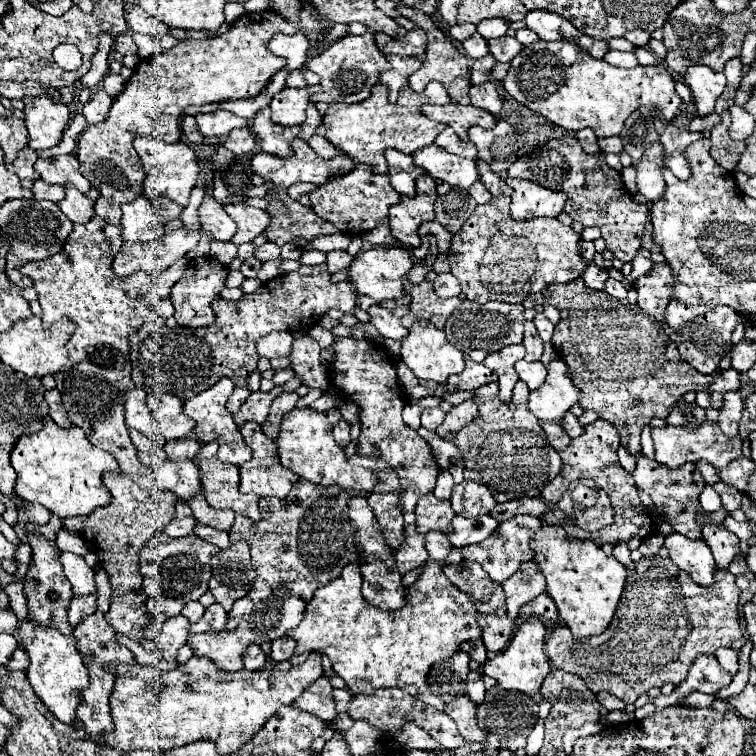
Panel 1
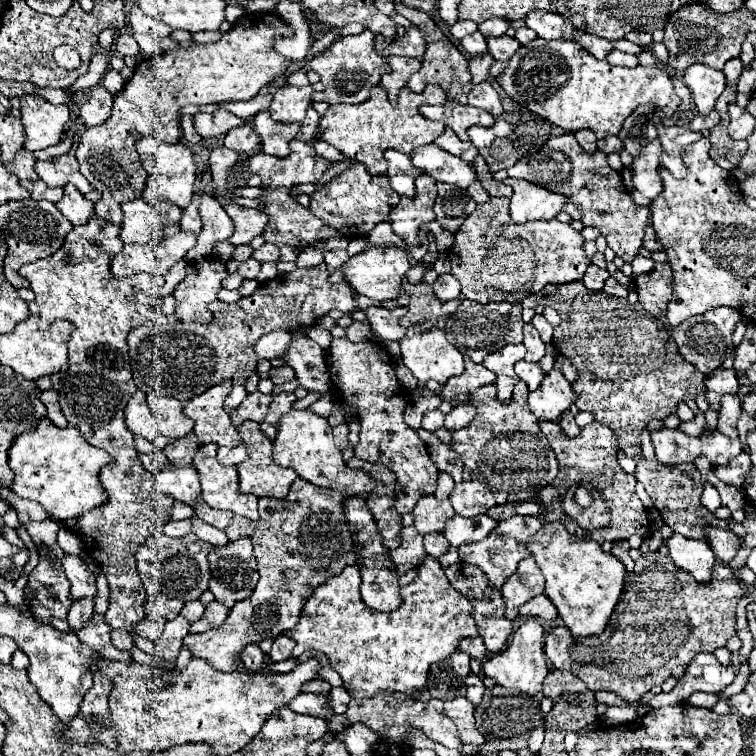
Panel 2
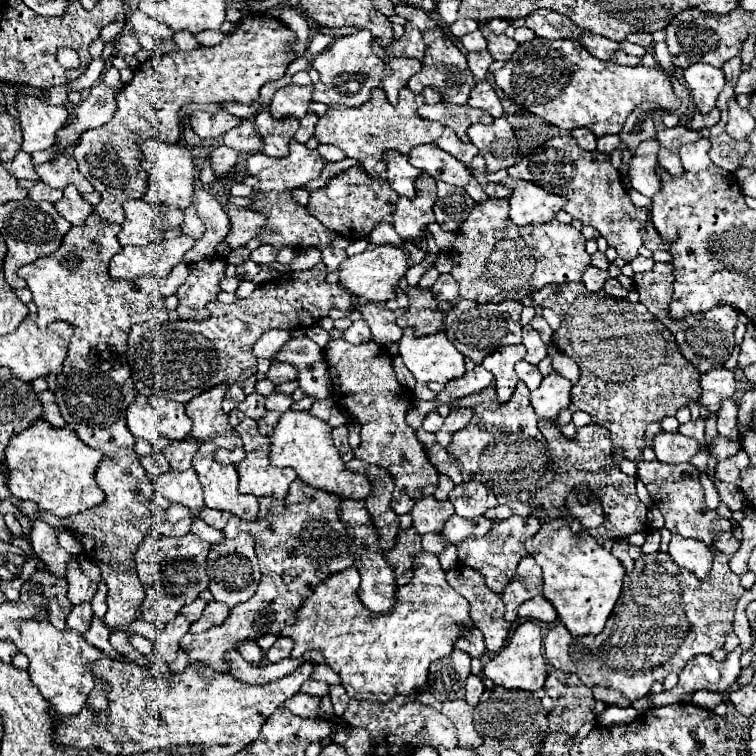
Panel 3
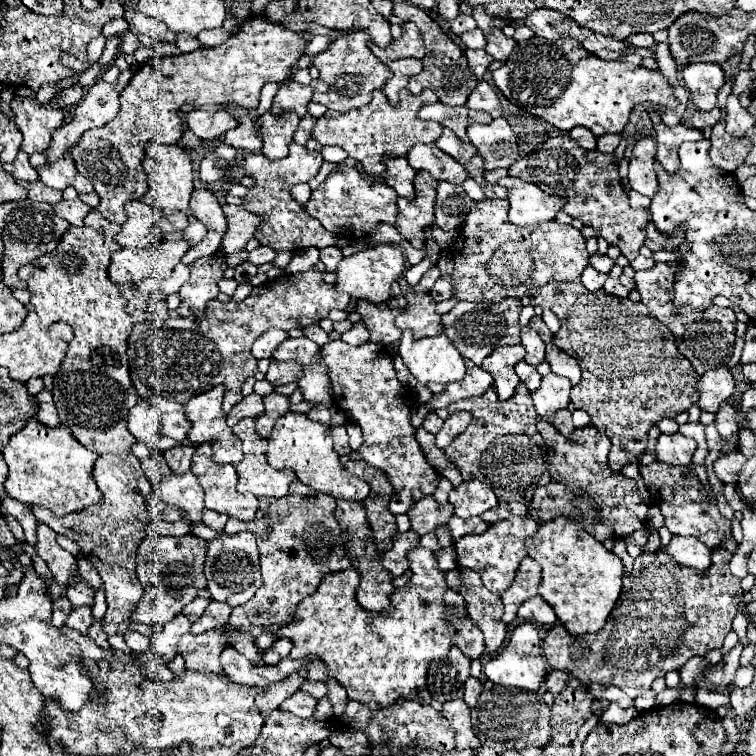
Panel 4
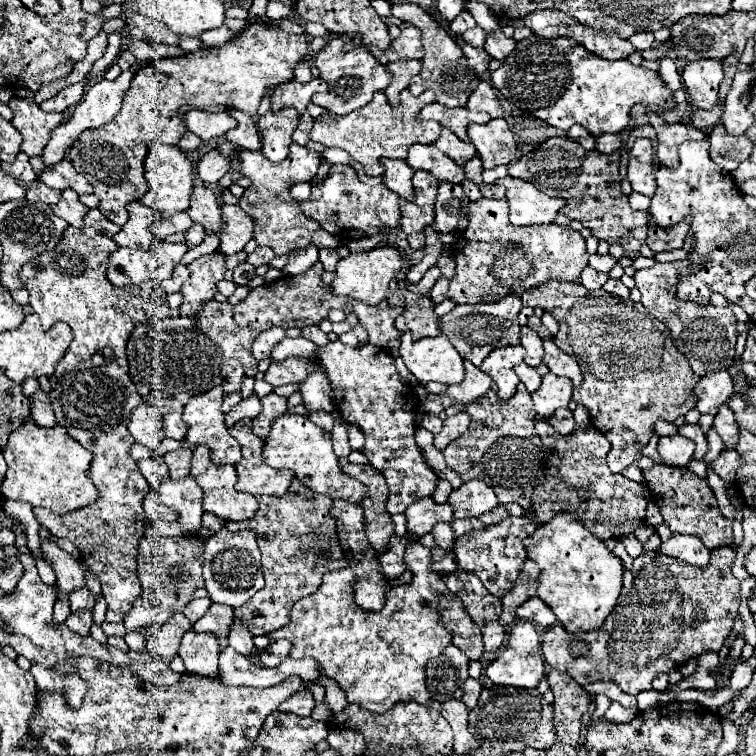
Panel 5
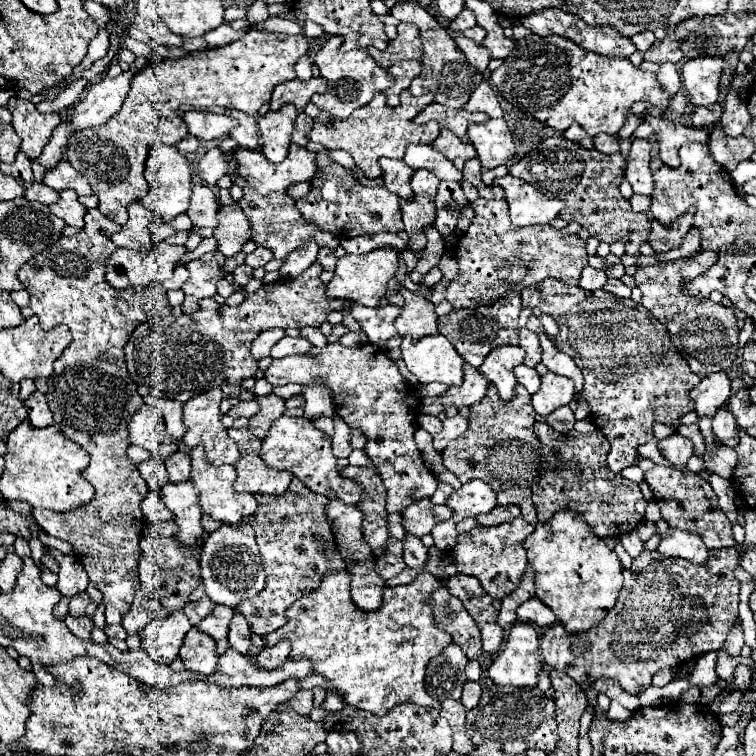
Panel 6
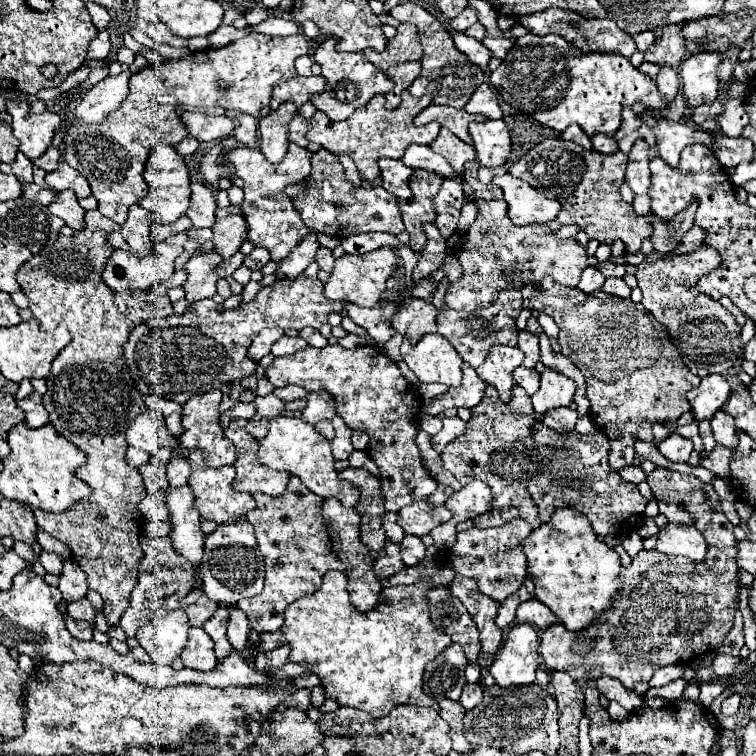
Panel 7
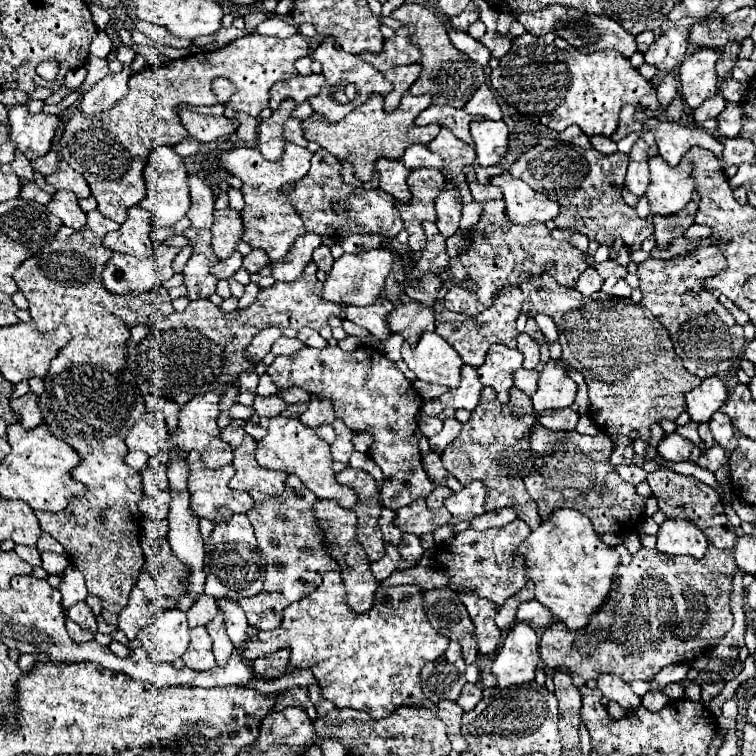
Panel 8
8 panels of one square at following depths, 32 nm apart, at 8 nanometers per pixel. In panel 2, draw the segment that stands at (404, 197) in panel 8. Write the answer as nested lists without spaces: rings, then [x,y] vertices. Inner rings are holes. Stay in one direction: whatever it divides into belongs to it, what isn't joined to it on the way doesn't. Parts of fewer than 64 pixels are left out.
[[[386,150],[384,158],[388,162],[386,176],[390,178],[390,186],[400,194],[412,198],[416,194],[414,180],[422,174],[416,166],[412,166],[408,154],[400,154],[396,150]]]

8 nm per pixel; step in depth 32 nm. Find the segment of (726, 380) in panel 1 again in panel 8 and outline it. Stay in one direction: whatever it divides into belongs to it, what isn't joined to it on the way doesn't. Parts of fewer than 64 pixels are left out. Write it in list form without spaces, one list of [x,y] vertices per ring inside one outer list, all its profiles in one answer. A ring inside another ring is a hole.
[[[712,376],[708,380],[702,380],[702,384],[686,394],[686,412],[690,414],[692,422],[710,422],[712,414],[724,406],[728,398],[726,384]]]

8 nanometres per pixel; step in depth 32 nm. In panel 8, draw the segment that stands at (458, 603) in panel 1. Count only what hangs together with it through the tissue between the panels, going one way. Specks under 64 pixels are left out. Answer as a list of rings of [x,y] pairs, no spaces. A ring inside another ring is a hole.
[[[404,534],[402,542],[398,546],[398,552],[406,561],[416,563],[422,558],[424,548],[422,548],[420,538],[416,534]],[[326,572],[322,584],[308,594],[304,600],[290,604],[284,610],[284,618],[274,630],[258,630],[254,636],[248,636],[240,654],[244,660],[256,660],[268,656],[276,650],[288,648],[292,652],[294,668],[312,668],[312,674],[320,686],[320,696],[334,702],[336,708],[354,708],[364,710],[370,718],[380,720],[390,716],[400,706],[426,706],[436,712],[436,704],[432,704],[420,690],[420,670],[426,662],[436,660],[446,648],[448,638],[438,636],[438,632],[428,624],[424,606],[420,602],[422,588],[418,585],[400,585],[395,587],[379,586],[375,593],[372,610],[364,614],[356,614],[344,602],[344,582],[340,572]]]

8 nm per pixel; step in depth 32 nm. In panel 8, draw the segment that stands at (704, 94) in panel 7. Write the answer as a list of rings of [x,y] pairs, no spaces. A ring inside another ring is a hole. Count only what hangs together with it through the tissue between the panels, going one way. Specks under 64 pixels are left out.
[[[698,48],[678,66],[676,80],[680,82],[680,96],[690,108],[698,108],[718,92],[716,60],[720,54],[720,48]]]

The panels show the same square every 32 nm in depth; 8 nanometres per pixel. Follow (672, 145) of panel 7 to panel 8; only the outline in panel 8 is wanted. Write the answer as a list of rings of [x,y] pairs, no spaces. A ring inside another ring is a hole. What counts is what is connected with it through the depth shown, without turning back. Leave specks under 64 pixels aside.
[[[646,120],[644,126],[654,132],[654,140],[660,148],[660,156],[670,164],[676,166],[684,152],[688,152],[692,146],[706,148],[718,156],[720,162],[722,158],[722,142],[714,140],[706,130],[702,128],[686,128],[676,122],[662,122],[662,120]]]

